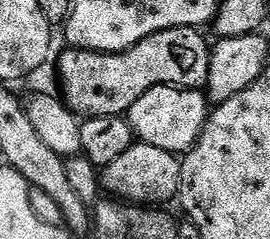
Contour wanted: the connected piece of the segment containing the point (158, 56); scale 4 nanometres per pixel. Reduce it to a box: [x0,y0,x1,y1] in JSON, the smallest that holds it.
[57,27,211,119]

